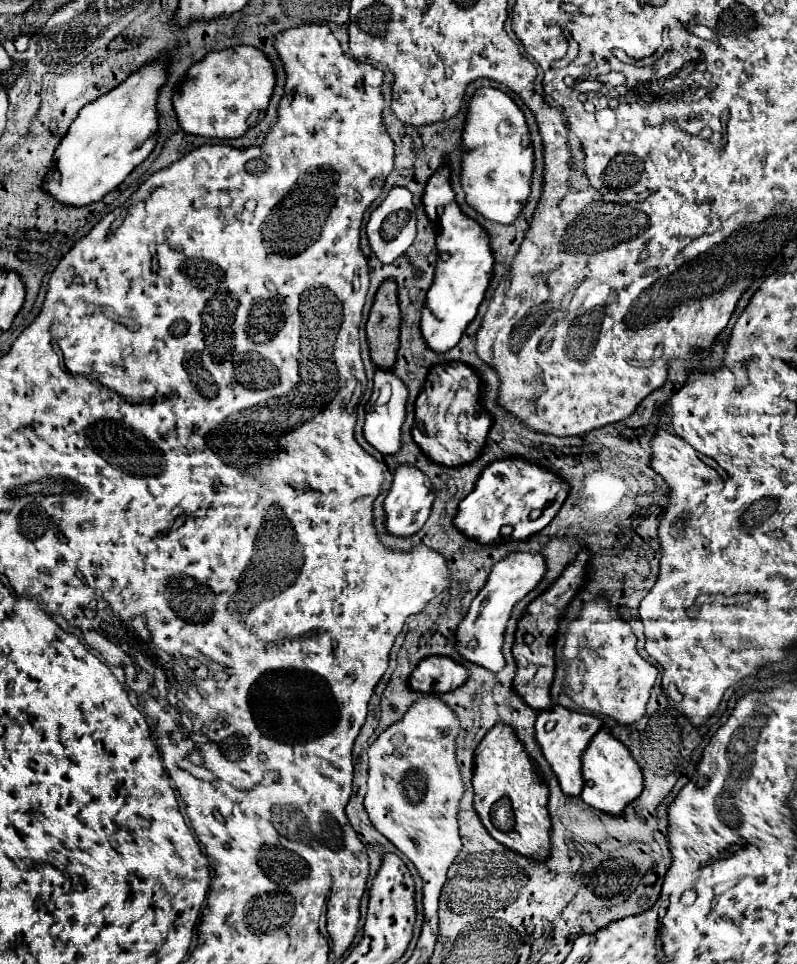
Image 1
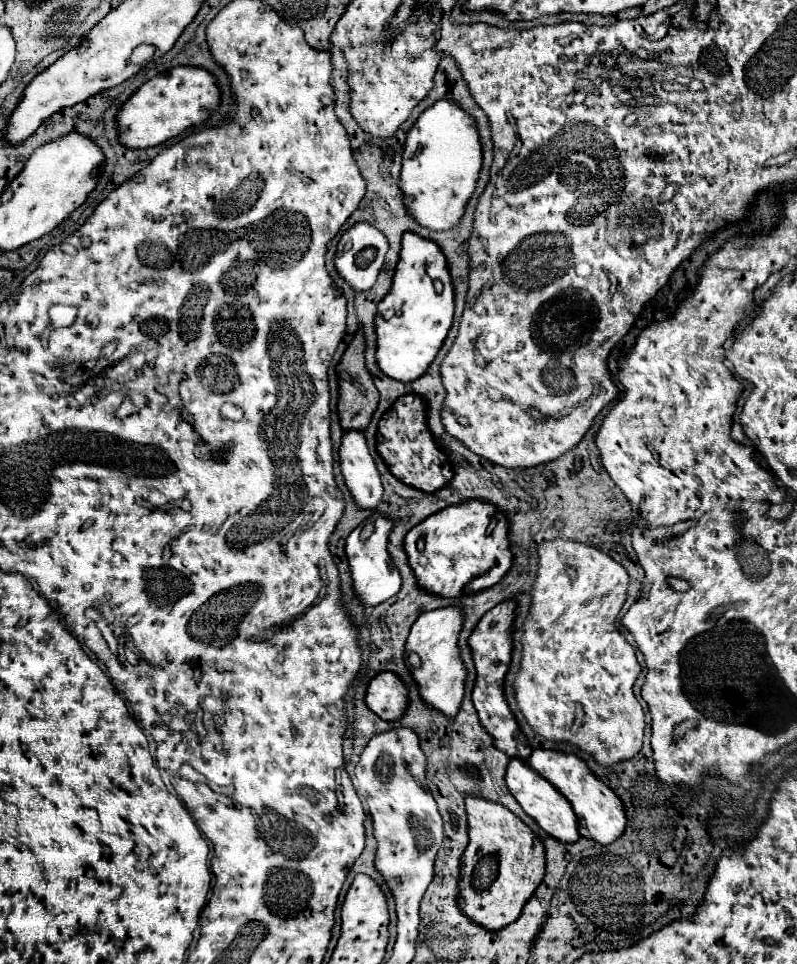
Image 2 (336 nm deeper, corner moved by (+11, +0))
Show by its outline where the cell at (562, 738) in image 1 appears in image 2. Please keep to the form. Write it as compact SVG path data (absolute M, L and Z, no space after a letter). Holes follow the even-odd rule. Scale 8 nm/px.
M509 761L507 767L507 775L505 775L505 783L509 793L517 799L517 803L523 807L523 811L553 839L557 839L559 843L575 843L579 839L577 833L577 817L573 813L573 807L569 805L569 801L565 801L565 797L561 797L561 793L557 793L557 789L553 789L553 785L549 785L539 773L533 773L533 769L529 769L527 763L523 761Z

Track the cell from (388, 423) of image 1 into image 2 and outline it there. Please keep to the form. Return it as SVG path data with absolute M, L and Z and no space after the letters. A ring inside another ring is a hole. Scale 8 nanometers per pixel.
M347 431L339 447L339 467L343 483L359 509L375 509L381 501L383 487L373 457L361 431Z

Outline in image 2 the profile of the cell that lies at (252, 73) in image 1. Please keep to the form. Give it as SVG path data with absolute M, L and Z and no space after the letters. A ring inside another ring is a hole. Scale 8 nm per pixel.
M173 67L167 73L161 73L147 83L143 83L119 109L117 127L119 143L127 149L147 149L165 143L171 137L177 137L185 129L207 121L219 105L219 89L215 79L199 67Z

